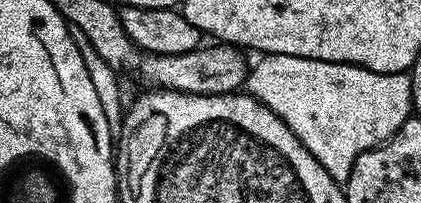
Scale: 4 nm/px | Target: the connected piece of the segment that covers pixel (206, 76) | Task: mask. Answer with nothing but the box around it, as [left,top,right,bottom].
[140,41,250,95]

